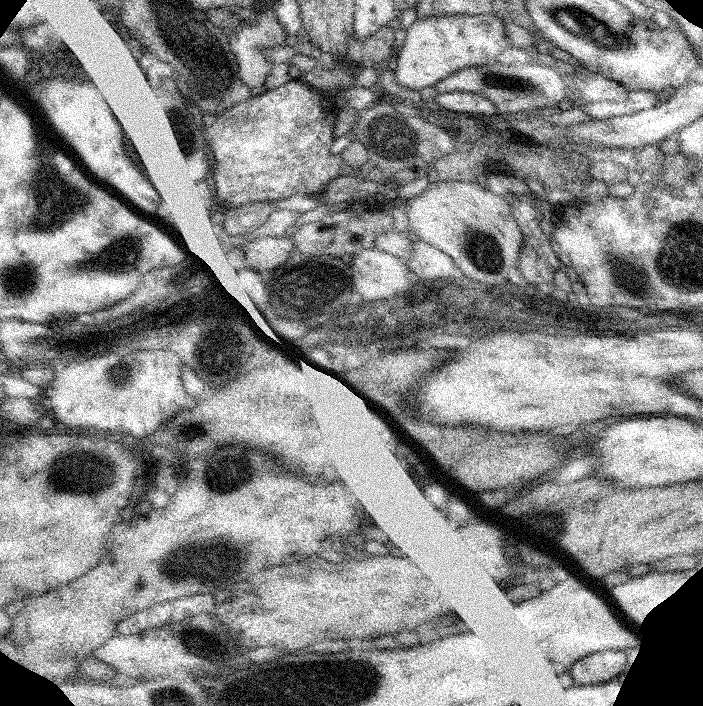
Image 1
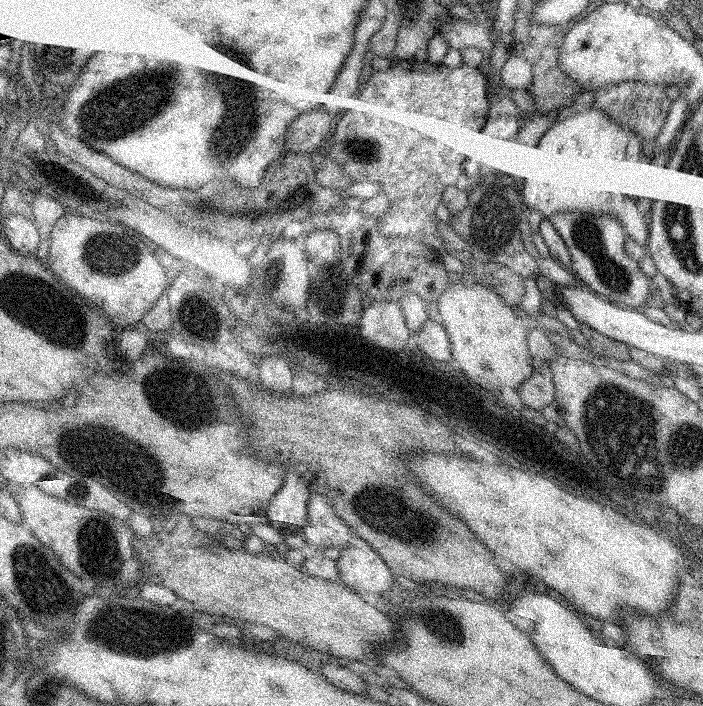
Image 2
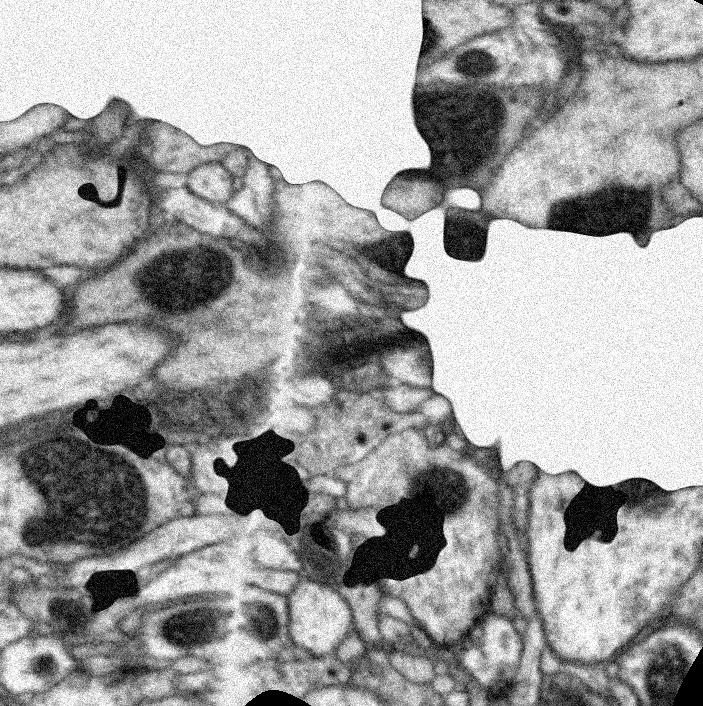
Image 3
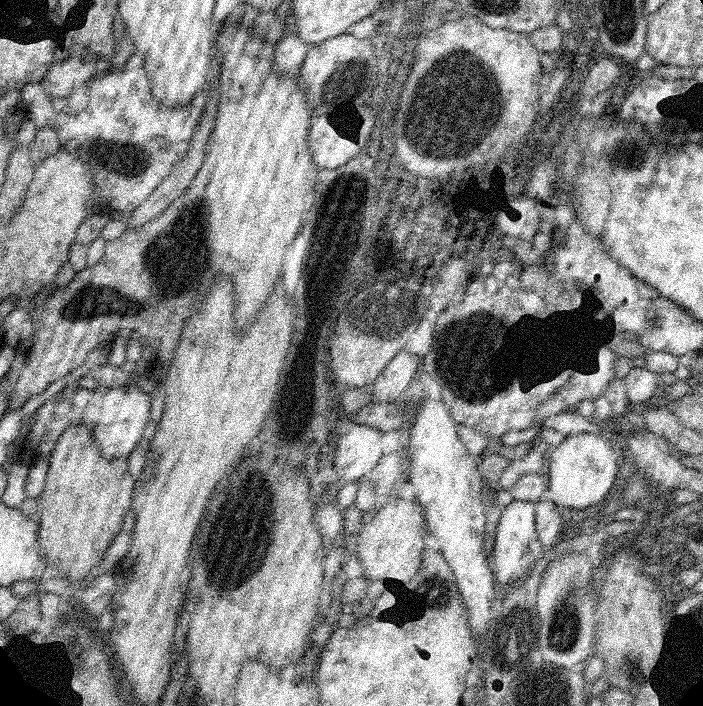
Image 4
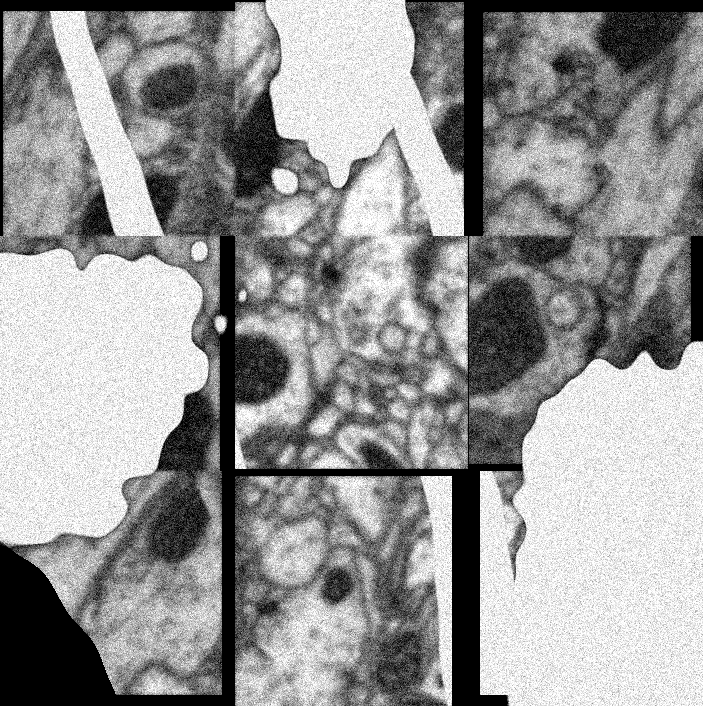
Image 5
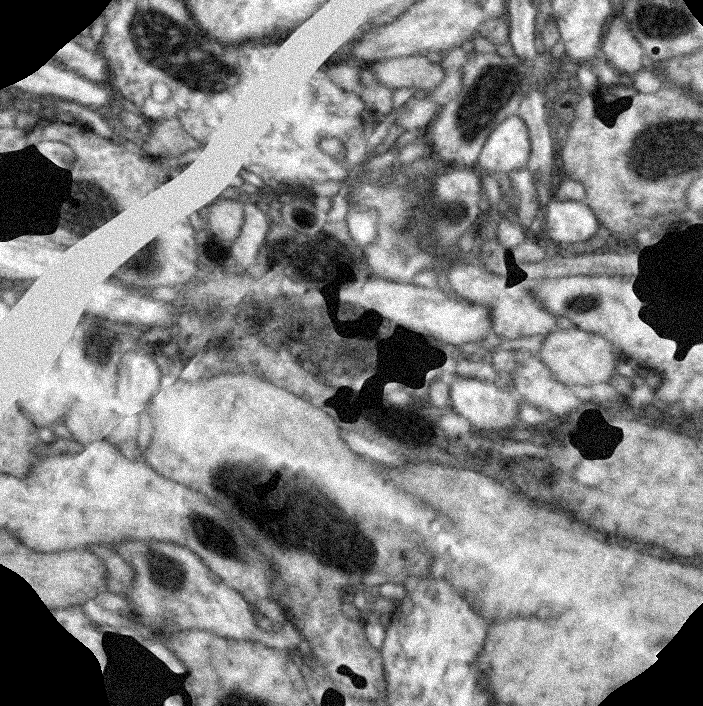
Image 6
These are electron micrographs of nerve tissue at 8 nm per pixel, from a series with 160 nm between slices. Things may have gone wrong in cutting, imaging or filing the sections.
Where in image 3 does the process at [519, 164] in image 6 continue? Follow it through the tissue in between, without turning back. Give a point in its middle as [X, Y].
[320, 612]

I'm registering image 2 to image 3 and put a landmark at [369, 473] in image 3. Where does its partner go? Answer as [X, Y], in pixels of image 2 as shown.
[413, 225]

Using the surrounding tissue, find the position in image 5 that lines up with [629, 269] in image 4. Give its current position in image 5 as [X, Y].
[415, 311]

